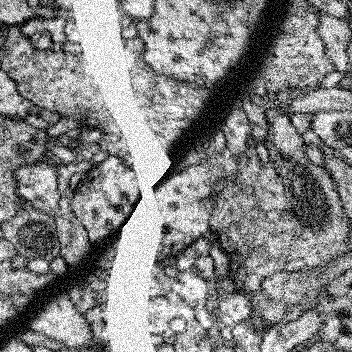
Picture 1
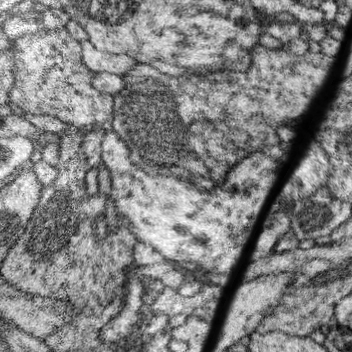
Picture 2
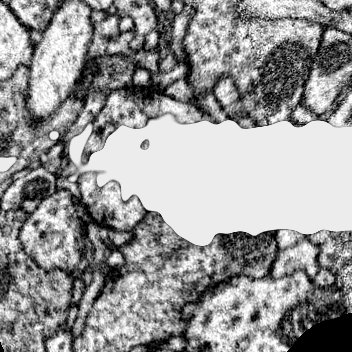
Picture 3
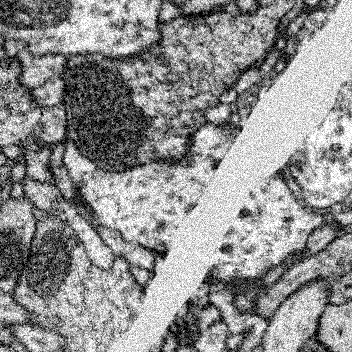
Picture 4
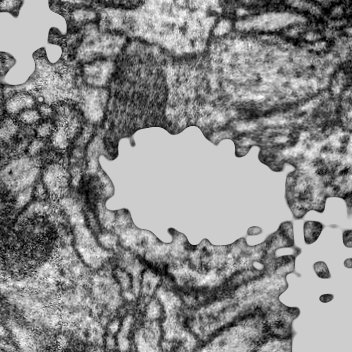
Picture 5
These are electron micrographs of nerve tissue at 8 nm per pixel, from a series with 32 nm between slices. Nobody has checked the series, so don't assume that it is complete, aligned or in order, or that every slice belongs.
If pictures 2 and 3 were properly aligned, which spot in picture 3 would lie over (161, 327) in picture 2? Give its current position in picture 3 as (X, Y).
(146, 34)

